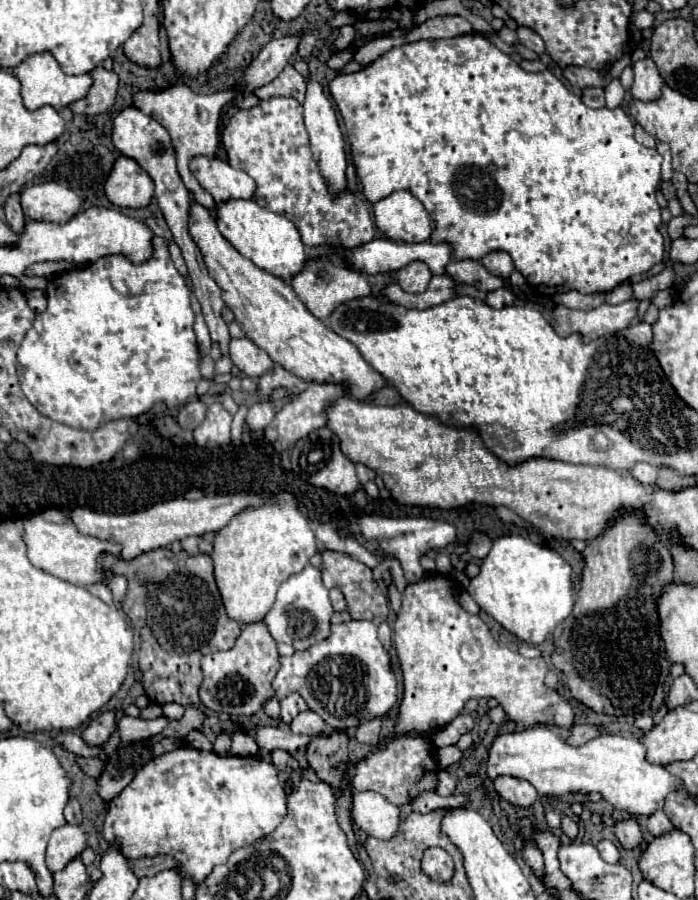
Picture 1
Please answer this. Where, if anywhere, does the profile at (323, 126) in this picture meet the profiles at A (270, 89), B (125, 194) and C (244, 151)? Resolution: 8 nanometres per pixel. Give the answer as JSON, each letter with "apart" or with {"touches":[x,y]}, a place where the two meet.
{"A":{"touches":[305,91]},"B":"apart","C":{"touches":[314,157]}}

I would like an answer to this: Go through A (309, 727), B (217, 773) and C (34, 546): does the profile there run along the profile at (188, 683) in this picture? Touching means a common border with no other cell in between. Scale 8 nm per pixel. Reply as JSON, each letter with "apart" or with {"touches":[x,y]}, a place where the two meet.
{"A":"apart","B":"apart","C":{"touches":[102,557]}}

